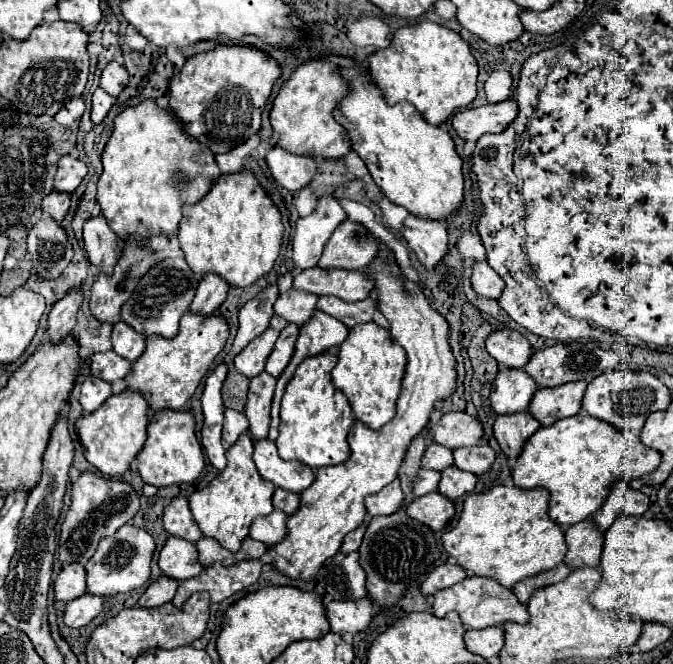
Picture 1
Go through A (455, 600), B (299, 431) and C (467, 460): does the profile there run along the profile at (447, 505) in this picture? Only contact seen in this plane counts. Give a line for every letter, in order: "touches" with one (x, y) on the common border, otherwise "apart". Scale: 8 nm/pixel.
A: apart
B: apart
C: apart

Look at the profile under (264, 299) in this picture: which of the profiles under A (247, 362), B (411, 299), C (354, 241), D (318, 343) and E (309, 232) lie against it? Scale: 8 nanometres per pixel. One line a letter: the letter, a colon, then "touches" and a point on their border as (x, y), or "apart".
A: touches (248, 342)
B: apart
C: apart
D: apart
E: apart

